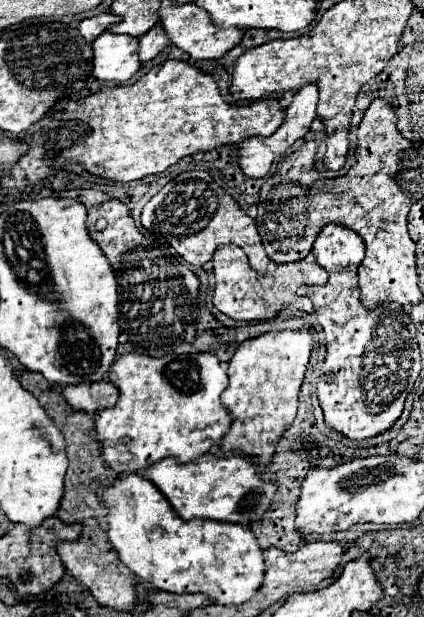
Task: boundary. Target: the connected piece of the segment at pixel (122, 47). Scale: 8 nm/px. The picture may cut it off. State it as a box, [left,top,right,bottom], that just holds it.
[93,31,141,83]

